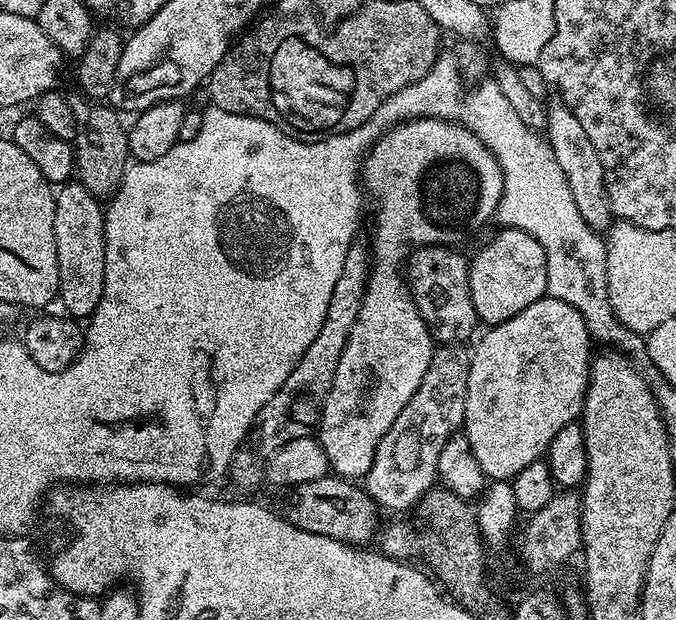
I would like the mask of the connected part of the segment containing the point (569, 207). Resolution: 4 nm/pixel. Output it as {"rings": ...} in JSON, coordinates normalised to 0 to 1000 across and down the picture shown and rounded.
{"rings":[[[652,82],[642,106],[623,129],[571,156],[552,184],[549,198],[584,203],[601,194],[655,190],[694,206],[726,242],[746,276],[746,311],[734,335],[732,353],[741,355],[741,363],[784,377],[808,410],[809,476],[825,481],[825,487],[843,487],[843,494],[861,506],[871,544],[883,556],[920,568],[936,584],[951,582],[954,544],[932,532],[932,526],[922,523],[904,497],[898,474],[895,389],[857,345],[837,281],[821,260],[815,235],[797,211],[778,203],[766,190],[765,179],[728,126],[709,131],[700,148],[686,148],[685,140],[667,82]]]}

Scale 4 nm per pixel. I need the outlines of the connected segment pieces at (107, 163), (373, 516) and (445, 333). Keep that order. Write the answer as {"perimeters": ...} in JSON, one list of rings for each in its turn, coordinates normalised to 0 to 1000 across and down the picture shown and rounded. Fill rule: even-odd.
{"perimeters":[[[[105,150],[101,155],[101,169],[111,190],[111,223],[107,234],[114,292],[142,321],[164,321],[178,303],[179,289],[192,258],[186,203],[172,184],[170,173],[130,160],[120,150]]],[[[496,765],[464,771],[464,777],[447,777],[425,789],[414,806],[413,831],[423,842],[453,855],[459,861],[476,861],[507,877],[544,881],[558,869],[565,852],[564,821],[531,779]]],[[[623,395],[602,418],[599,456],[614,497],[630,519],[641,547],[651,555],[686,552],[707,518],[694,471],[694,421],[666,397]]]]}

